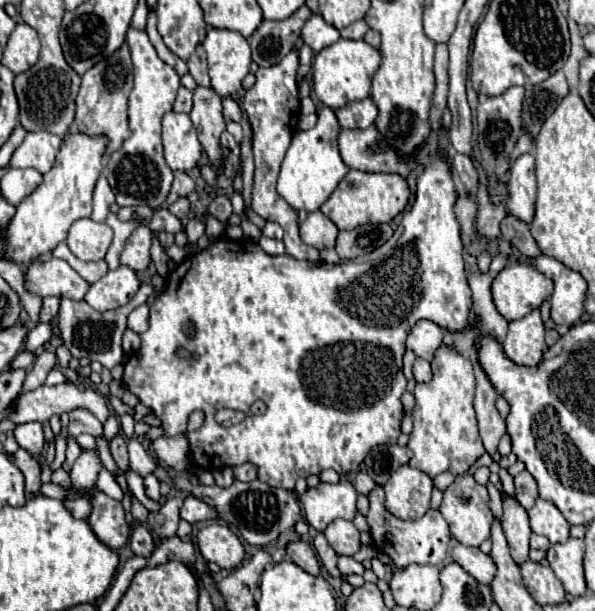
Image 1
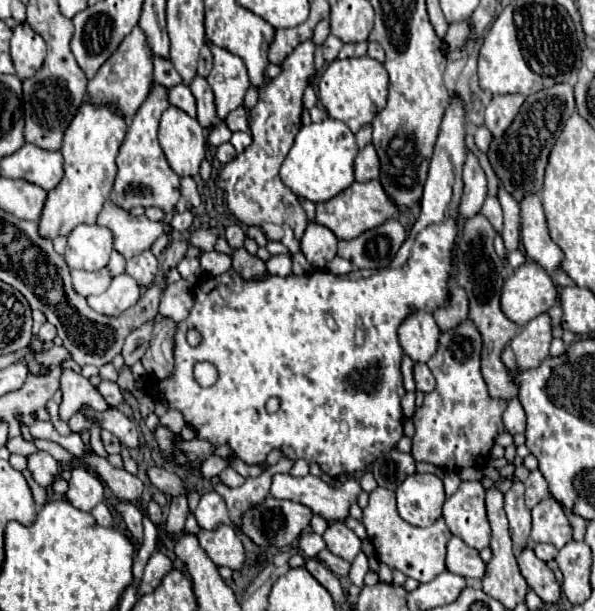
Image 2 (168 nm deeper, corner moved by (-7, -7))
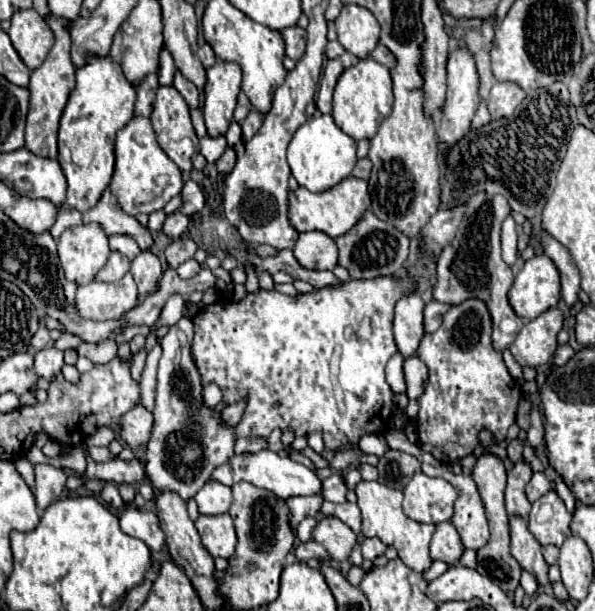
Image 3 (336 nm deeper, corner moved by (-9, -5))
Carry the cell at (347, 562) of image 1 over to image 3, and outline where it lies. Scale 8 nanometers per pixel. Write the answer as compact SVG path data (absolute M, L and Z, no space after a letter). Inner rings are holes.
M311 540L311 542L305 542L305 544L299 544L297 546L297 550L295 550L295 556L297 556L297 560L309 560L309 558L317 558L317 560L331 560L331 556L329 556L329 552L321 546L321 544L317 544L315 540Z

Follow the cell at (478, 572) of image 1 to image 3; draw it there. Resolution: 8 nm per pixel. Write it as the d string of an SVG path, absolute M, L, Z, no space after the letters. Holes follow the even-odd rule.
M451 522L437 524L437 532L433 534L433 540L431 540L431 560L441 560L455 566L459 564L463 550L465 548L453 524Z

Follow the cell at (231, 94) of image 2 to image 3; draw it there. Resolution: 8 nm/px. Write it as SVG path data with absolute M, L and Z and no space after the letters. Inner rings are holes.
M217 62L207 70L205 86L205 110L203 118L207 124L207 134L225 134L233 110L237 106L237 96L241 92L241 66L237 62Z

